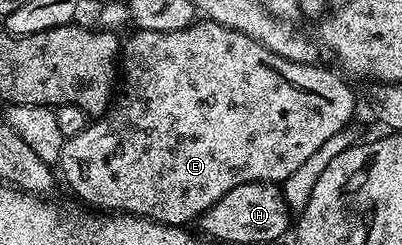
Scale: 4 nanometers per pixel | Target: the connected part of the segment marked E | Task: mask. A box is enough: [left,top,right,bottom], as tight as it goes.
[56,19,354,227]

